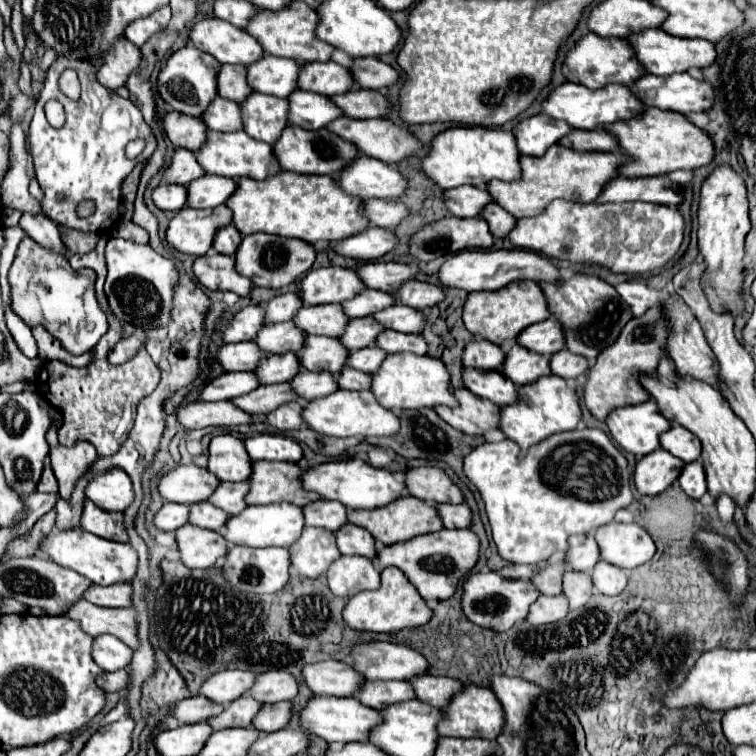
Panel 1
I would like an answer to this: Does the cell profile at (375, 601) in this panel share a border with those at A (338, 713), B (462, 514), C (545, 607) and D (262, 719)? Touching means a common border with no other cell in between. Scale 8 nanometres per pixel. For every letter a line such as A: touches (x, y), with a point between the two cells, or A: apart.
A: apart
B: apart
C: apart
D: apart

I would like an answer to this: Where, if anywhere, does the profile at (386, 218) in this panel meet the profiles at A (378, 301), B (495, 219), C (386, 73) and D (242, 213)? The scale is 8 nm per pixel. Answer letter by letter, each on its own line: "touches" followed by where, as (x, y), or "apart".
A: apart
B: apart
C: apart
D: touches (363, 214)

